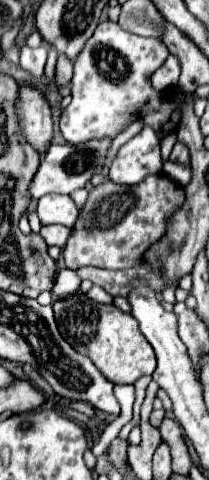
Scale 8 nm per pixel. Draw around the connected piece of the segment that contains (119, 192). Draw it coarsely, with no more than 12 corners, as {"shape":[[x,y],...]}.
{"shape":[[166,174],[104,182],[82,206],[66,268],[128,270],[182,204]]}

